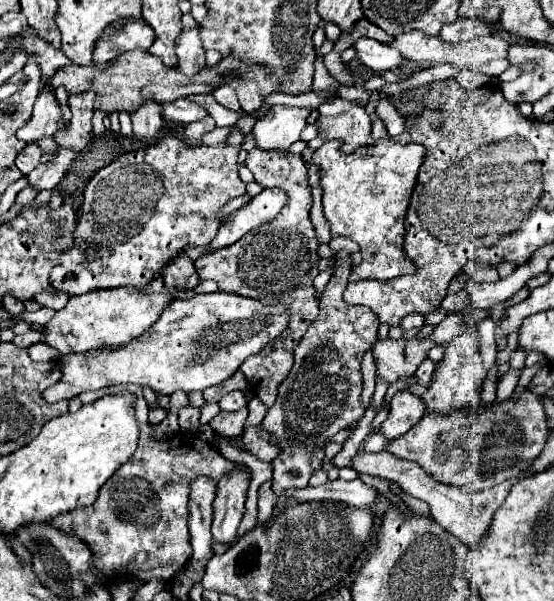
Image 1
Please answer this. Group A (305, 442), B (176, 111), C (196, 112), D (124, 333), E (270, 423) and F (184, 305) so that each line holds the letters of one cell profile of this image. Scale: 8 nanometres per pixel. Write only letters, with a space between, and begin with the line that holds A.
A E
B C
D
F

